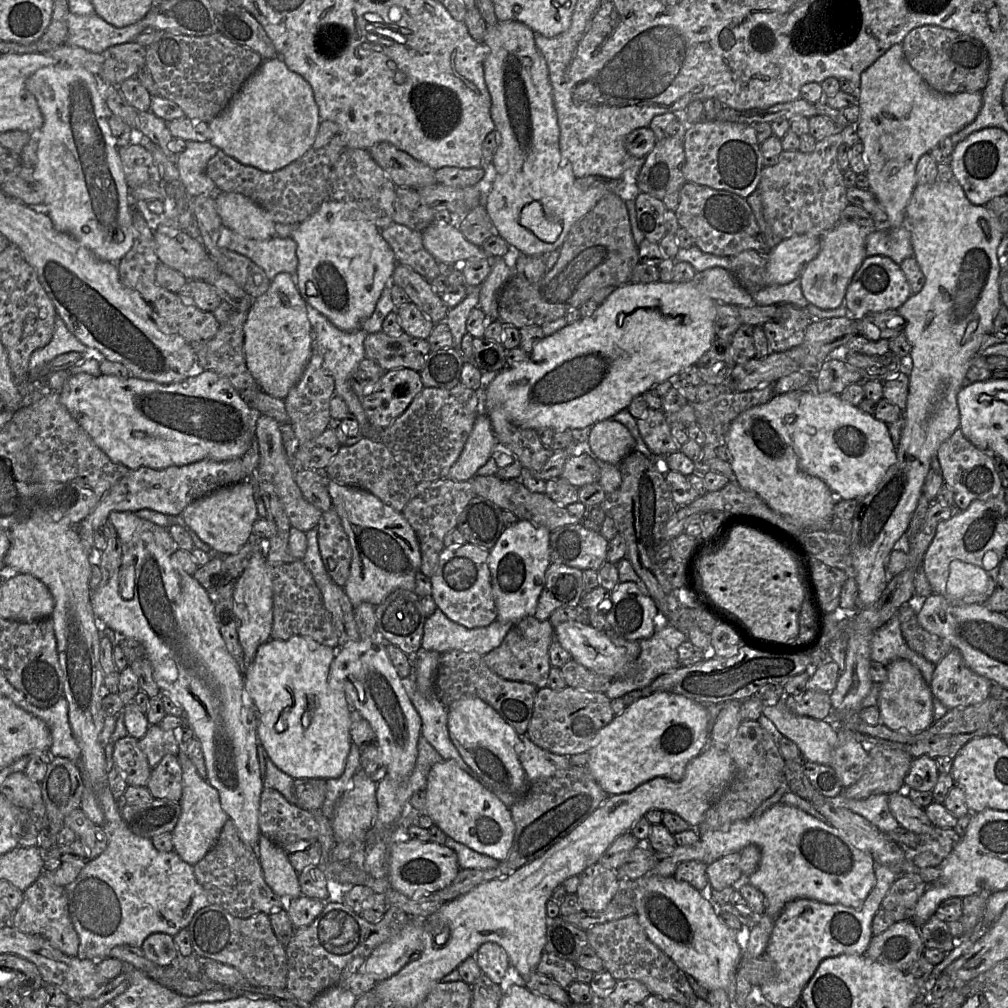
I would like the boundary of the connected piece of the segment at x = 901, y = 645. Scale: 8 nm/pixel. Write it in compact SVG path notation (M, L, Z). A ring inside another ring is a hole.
M898 611L872 637L870 657L885 667L899 659L908 660L921 672L930 685L936 665L912 650L906 643L900 627Z

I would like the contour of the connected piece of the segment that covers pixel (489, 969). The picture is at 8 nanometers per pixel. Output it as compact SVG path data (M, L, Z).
M486 942L478 948L474 957L481 972L499 985L510 965L506 951L494 942Z

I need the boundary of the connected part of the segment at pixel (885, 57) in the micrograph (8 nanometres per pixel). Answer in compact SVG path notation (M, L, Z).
M899 43L891 46L863 71L858 88L858 104L860 116L856 127L865 150L868 189L887 214L887 220L875 223L875 229L904 226L906 208L917 186L916 167L920 157L937 147L942 139L957 133L976 119L982 107L982 93L944 94L932 89L908 63L902 43Z

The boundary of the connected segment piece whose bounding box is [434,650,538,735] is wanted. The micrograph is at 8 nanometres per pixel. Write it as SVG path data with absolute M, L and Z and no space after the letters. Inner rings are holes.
M461 650L440 654L434 680L434 692L446 708L465 695L478 697L492 706L519 735L527 732L537 690L533 684L500 677L487 667L482 655Z

